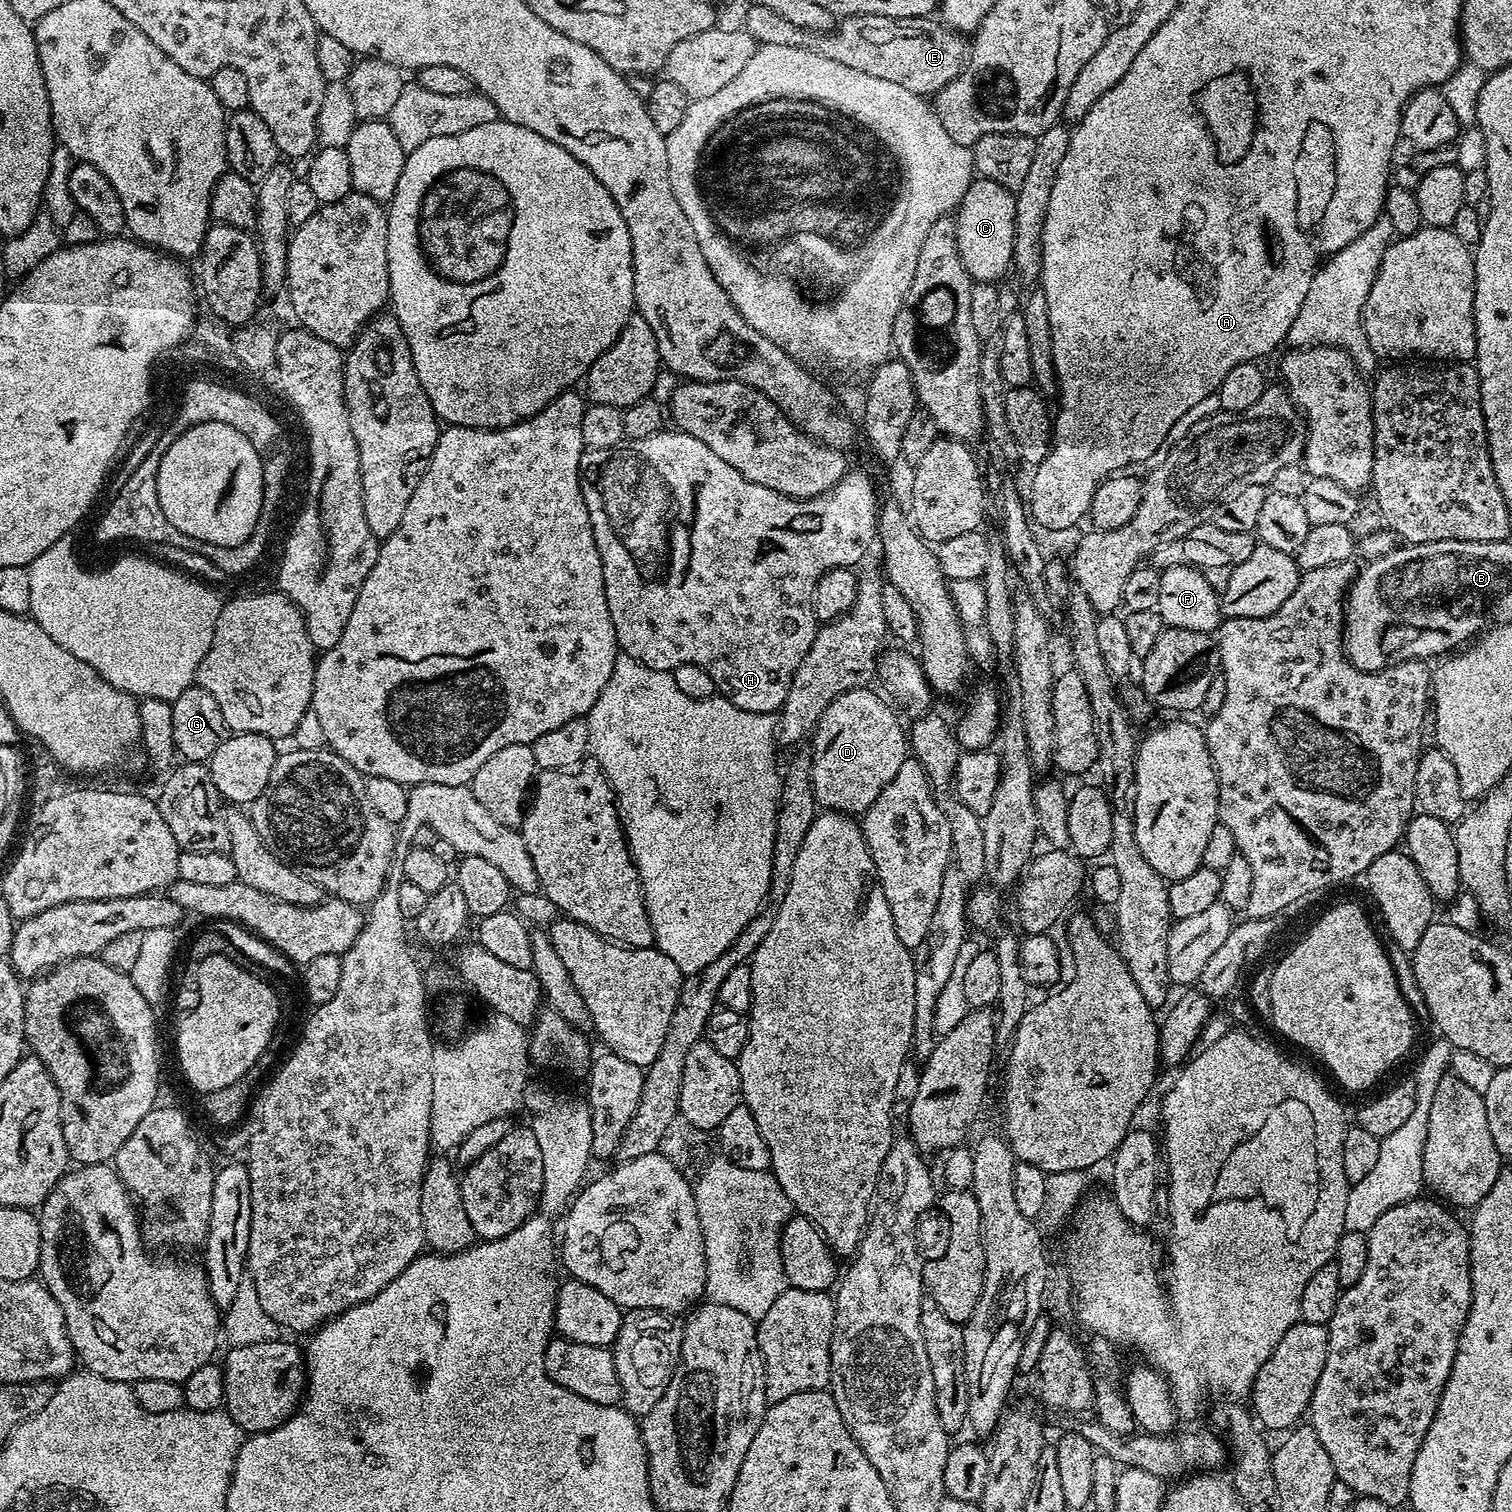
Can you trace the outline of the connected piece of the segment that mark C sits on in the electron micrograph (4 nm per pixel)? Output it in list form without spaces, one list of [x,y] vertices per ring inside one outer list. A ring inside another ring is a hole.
[[[983,178],[973,179],[966,194],[955,209],[956,241],[962,266],[976,282],[996,282],[999,276],[1012,267],[1014,250],[1014,206],[1016,198],[1013,189],[1000,186]]]

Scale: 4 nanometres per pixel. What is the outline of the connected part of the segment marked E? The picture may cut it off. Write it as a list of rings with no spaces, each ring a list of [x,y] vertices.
[[[846,16],[823,40],[824,55],[842,62],[842,66],[874,74],[874,78],[886,78],[886,82],[906,86],[906,90],[925,98],[941,92],[966,63],[965,37],[944,27],[939,19],[926,16],[901,20],[889,16]]]

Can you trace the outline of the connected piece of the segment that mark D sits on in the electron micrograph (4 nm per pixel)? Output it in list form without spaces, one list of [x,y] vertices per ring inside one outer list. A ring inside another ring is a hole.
[[[869,686],[846,690],[846,694],[834,698],[834,702],[826,706],[822,718],[816,723],[816,730],[810,737],[810,751],[812,754],[812,785],[817,805],[821,809],[845,814],[863,814],[874,802],[874,798],[882,794],[886,782],[890,782],[890,778],[898,774],[902,762],[910,758],[910,745],[905,725],[900,725],[895,710],[887,704],[889,701],[879,691],[876,693],[874,688]]]

